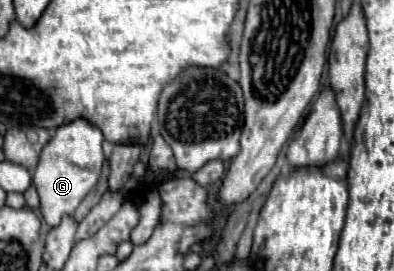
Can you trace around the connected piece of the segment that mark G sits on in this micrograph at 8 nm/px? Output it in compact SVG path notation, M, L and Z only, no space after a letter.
M78 118L66 126L60 126L54 138L44 146L40 162L34 170L34 186L40 194L40 212L48 226L58 226L64 216L72 216L84 196L98 184L104 162L102 142L102 132Z

